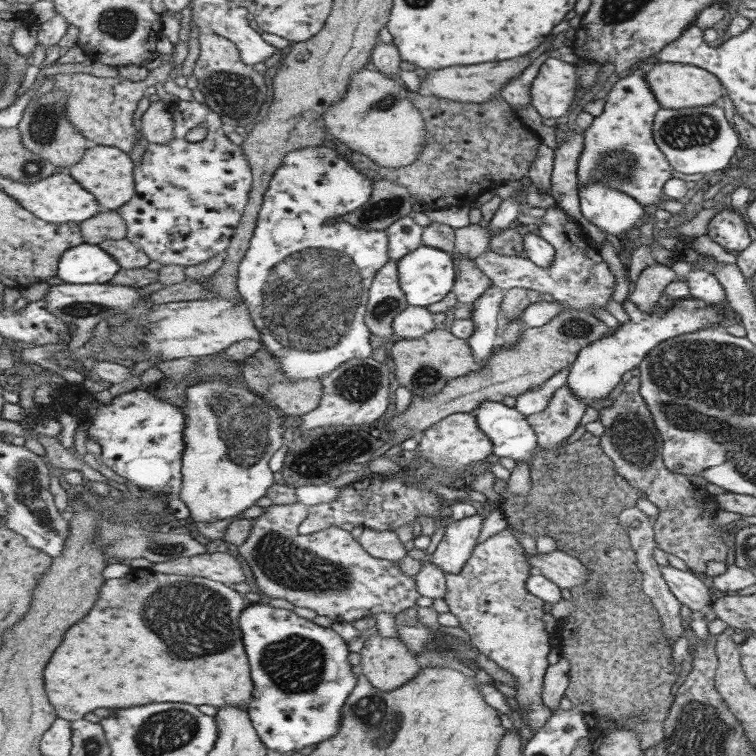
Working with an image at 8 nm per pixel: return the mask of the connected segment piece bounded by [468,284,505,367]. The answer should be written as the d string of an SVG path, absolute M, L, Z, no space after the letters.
M493 284L481 299L471 304L473 306L471 320L475 321L475 332L468 340L480 367L483 367L489 361L489 357L493 356L496 347L495 338L497 338L495 336L497 316L502 310L504 295L505 290Z

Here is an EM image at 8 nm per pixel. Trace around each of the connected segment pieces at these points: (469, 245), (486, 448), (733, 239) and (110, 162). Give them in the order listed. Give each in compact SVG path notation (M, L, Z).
M469 224L457 228L456 251L469 261L477 259L490 249L493 233L481 224Z
M460 412L448 416L436 426L427 428L418 439L417 457L449 470L463 470L485 463L493 458L493 448L495 448L491 437L479 427L475 412Z
M722 207L709 220L706 235L709 240L717 242L727 252L741 251L750 243L750 235L745 227L746 220L737 213Z
M97 145L91 148L81 162L70 169L70 175L91 192L106 210L115 211L127 205L137 195L136 166L128 153L119 148Z

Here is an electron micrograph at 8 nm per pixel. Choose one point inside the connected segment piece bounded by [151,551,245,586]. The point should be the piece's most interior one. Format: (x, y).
(218, 566)

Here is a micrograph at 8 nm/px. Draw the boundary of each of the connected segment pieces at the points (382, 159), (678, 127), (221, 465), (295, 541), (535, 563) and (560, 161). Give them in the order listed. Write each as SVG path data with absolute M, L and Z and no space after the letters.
M365 67L353 75L349 92L325 112L326 128L333 138L381 167L407 168L426 152L429 135L423 111L409 94L389 73Z
M719 103L673 110L660 107L653 118L651 135L655 146L669 167L679 173L705 175L714 171L722 172L739 144L738 135L725 119Z
M225 380L199 381L187 387L184 397L184 414L187 414L184 430L183 488L179 498L183 499L191 517L199 522L215 522L235 518L255 502L268 496L269 489L279 480L278 474L271 470L269 462L283 446L284 413L269 400L265 400L243 383L229 383Z
M299 500L293 504L272 504L264 510L262 515L255 518L249 539L238 550L250 567L259 591L270 598L283 599L294 606L311 609L317 615L329 617L333 622L354 623L383 613L397 616L405 610L416 608L421 598L417 579L403 572L397 561L380 559L369 554L359 539L353 538L350 531L339 526L331 526L310 535L301 533L300 526L309 516L309 505Z
M560 548L547 554L537 552L533 555L526 551L525 554L535 571L540 572L561 588L571 590L573 587L589 582L592 578L588 566L580 558Z
M570 125L567 130L569 137L555 150L552 197L558 206L569 212L569 216L573 216L590 239L598 243L605 242L605 231L601 232L602 228L587 219L581 209L579 170L585 136L573 132Z

